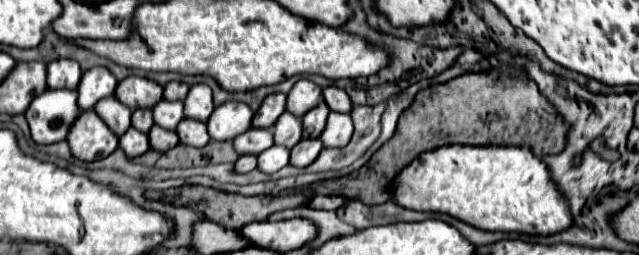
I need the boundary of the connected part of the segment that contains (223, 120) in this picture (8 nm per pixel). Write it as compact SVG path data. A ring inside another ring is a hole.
M225 102L213 110L207 120L211 140L233 140L251 128L253 110L243 102Z

